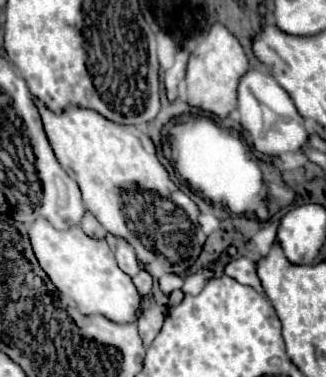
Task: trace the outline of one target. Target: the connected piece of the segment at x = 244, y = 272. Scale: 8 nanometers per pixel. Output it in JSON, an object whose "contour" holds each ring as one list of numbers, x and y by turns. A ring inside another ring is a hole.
{"contour":[[238,257,238,259,232,259,226,267,224,267,224,273,232,279,236,279,238,283,242,285,250,285,254,287,256,291,262,293,262,285,260,285,260,279,256,275,256,267,254,267,254,261,252,259,246,259,246,257]]}

